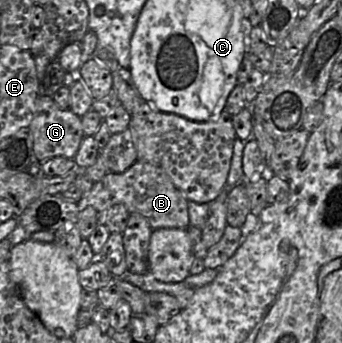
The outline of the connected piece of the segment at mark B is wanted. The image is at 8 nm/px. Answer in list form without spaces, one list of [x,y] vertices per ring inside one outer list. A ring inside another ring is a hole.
[[[137,160],[123,173],[109,172],[100,181],[95,182],[88,193],[83,194],[82,205],[92,206],[100,215],[115,204],[122,204],[128,212],[139,213],[146,218],[152,229],[186,229],[189,223],[188,200],[173,184],[167,173],[146,161]]]

